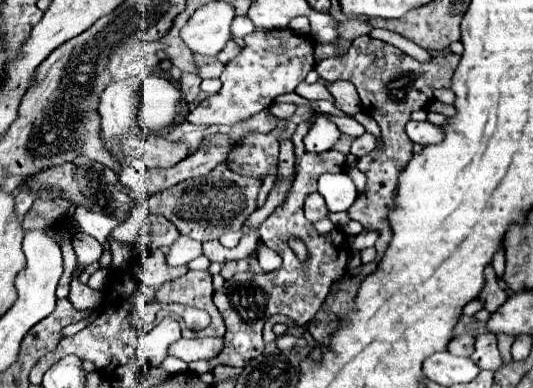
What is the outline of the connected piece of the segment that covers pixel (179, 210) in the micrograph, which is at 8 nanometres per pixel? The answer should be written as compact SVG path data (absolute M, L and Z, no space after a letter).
M220 163L218 171L220 185L202 185L196 187L194 181L178 183L170 189L164 189L150 199L150 213L164 215L170 219L180 233L186 233L188 237L196 241L210 241L210 237L216 237L218 233L228 233L228 231L240 231L244 227L244 221L258 209L256 199L262 187L262 181L258 177L244 177L232 173L228 165Z

